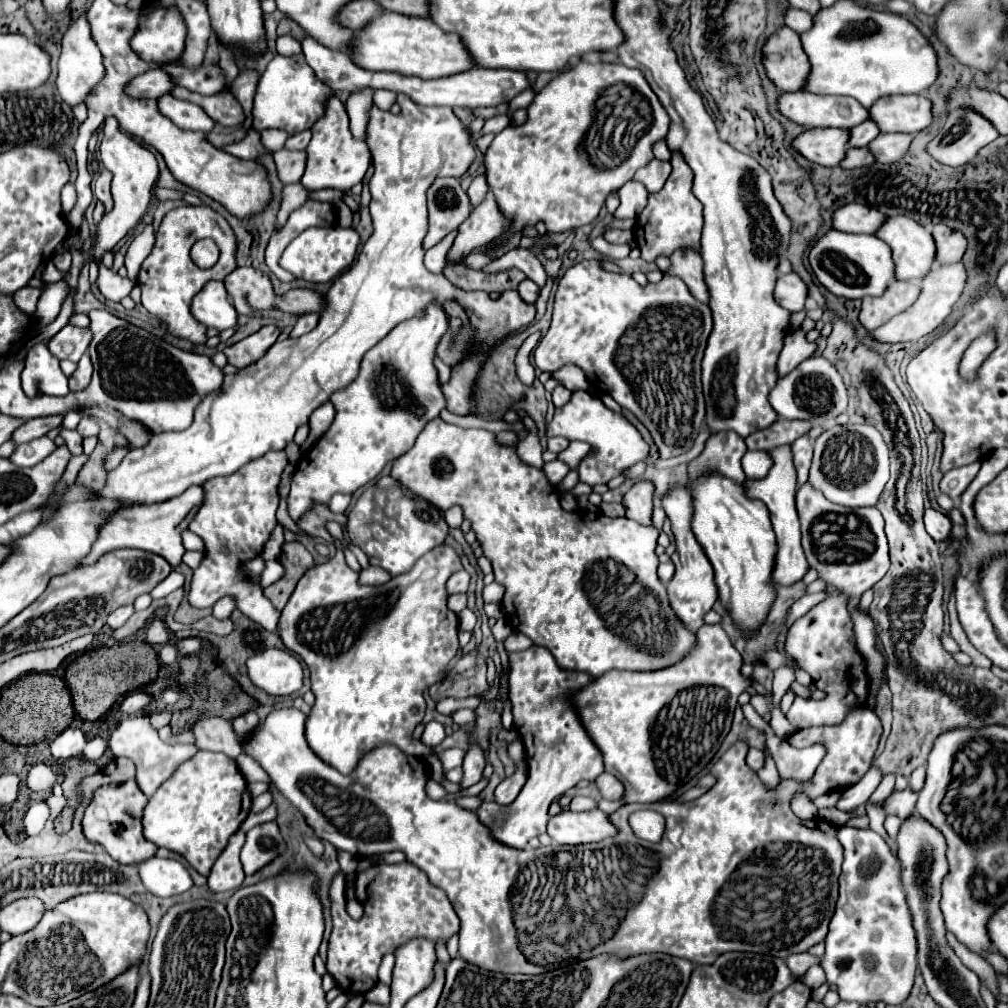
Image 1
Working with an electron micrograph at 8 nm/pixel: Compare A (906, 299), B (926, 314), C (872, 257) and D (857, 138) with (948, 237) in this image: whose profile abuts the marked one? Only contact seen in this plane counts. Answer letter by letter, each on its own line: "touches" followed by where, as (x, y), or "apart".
A: apart
B: touches (949, 263)
C: apart
D: apart

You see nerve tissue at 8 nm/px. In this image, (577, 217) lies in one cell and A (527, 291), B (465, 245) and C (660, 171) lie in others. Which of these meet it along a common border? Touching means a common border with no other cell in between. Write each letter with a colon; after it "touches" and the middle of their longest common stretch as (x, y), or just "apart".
A: apart
B: touches (500, 212)
C: touches (641, 167)

